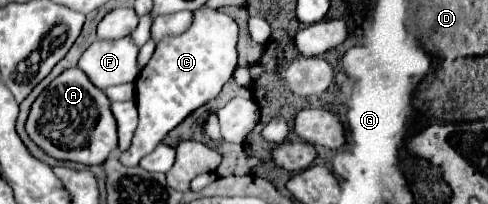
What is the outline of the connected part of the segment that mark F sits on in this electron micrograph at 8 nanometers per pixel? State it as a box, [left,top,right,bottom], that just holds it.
[78,36,140,90]

